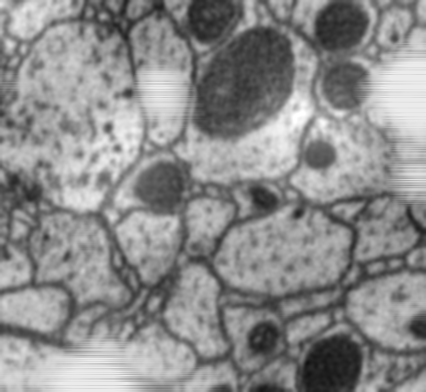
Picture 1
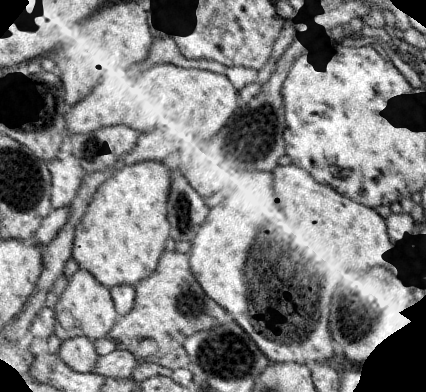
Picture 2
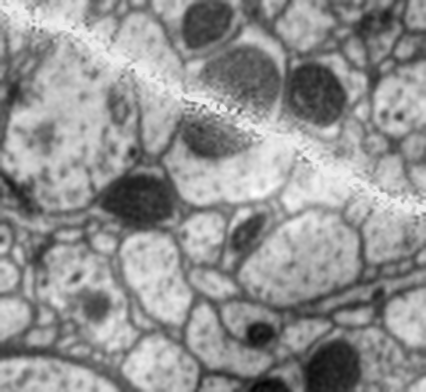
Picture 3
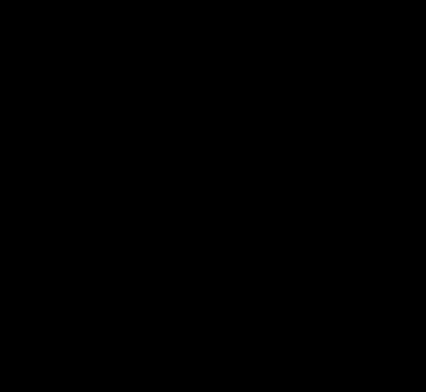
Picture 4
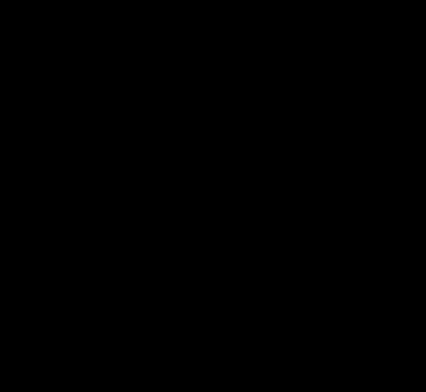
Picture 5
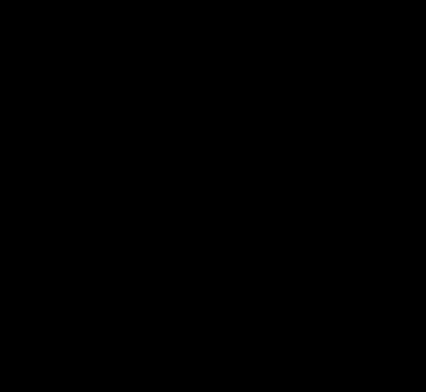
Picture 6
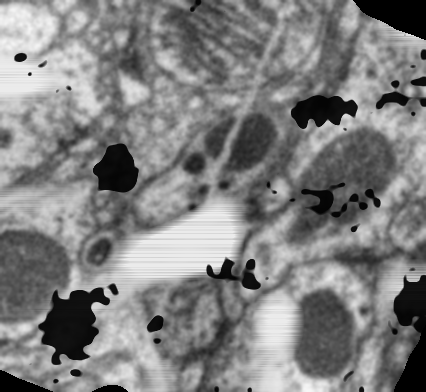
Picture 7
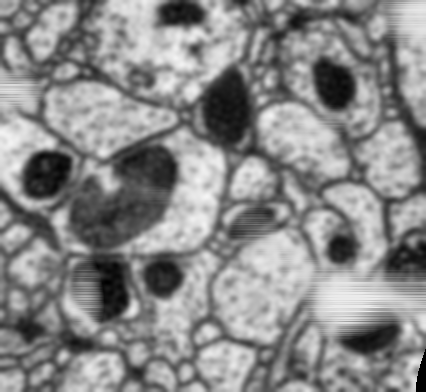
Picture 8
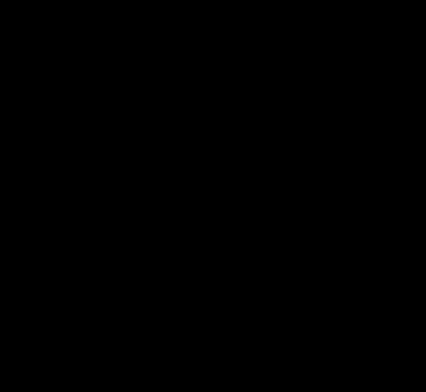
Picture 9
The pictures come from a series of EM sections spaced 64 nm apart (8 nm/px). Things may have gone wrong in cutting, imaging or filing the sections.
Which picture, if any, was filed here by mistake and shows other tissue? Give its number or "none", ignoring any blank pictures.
7

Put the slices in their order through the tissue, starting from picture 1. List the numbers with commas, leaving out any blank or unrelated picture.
1, 2, 3, 8

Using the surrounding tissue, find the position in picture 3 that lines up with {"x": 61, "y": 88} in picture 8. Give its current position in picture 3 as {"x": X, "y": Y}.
{"x": 118, "y": 33}

